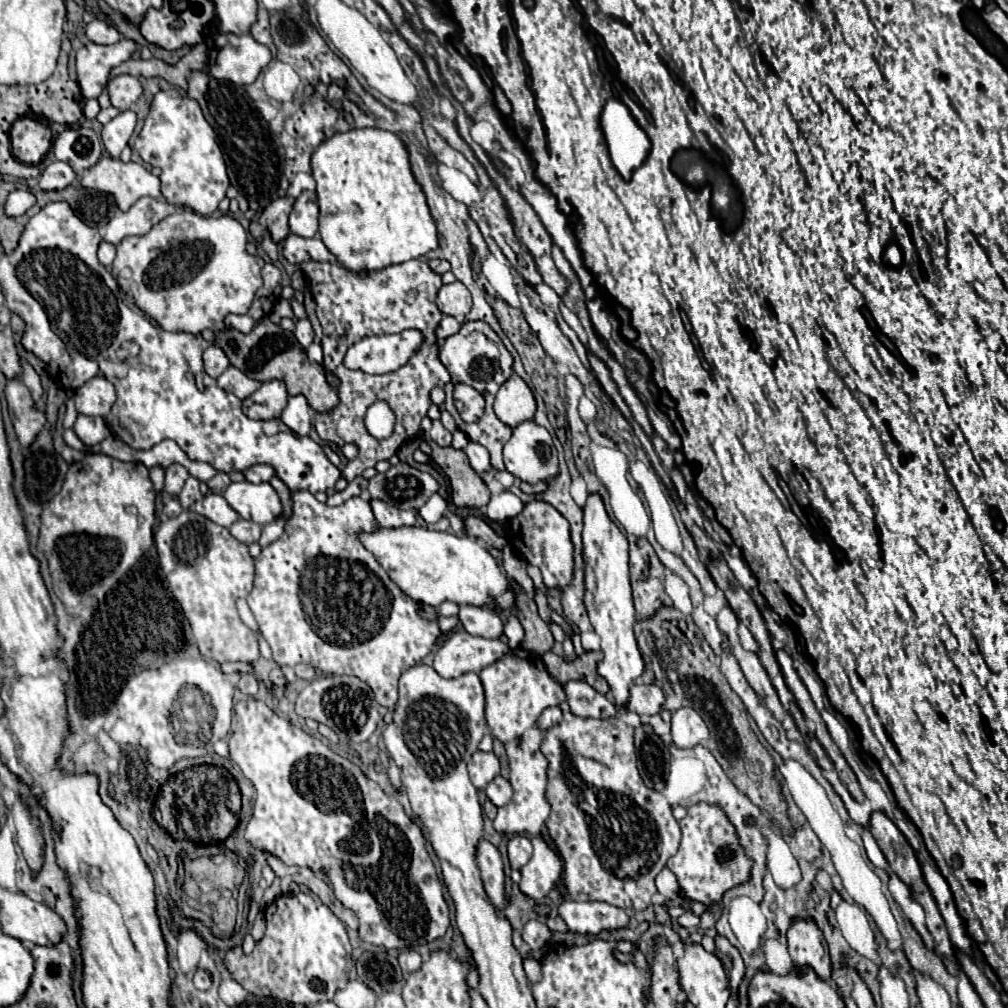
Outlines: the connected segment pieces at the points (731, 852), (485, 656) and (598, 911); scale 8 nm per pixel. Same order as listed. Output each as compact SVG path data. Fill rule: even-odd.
M700 802L688 808L686 818L680 820L680 828L682 828L680 848L668 860L666 868L674 872L686 898L696 900L704 906L712 906L712 904L722 906L724 892L748 882L752 872L752 858L740 846L734 824L728 820L720 804Z
M456 630L434 654L434 670L442 678L458 678L466 672L480 672L508 652L508 644L492 638L472 636Z
M562 902L558 906L560 918L570 932L598 934L602 930L616 930L628 924L624 910L606 902Z

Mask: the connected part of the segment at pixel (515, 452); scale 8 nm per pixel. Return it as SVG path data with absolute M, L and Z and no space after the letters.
M522 422L518 428L514 428L512 438L504 446L504 464L506 470L512 472L518 480L528 482L528 484L538 484L538 482L550 482L560 474L558 470L558 454L552 442L552 436L548 430L534 422Z

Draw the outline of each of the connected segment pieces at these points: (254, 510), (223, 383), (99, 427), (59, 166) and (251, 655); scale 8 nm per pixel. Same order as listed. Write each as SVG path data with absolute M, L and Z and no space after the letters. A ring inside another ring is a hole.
M248 480L232 482L224 490L226 502L238 512L244 520L254 520L256 524L268 524L280 516L282 504L276 490L268 484L252 484Z
M230 366L222 376L218 376L218 386L226 392L232 392L234 396L238 396L240 400L246 400L248 396L252 396L262 384L258 380L248 378L244 372L240 372L238 368Z
M78 416L76 424L74 424L74 432L78 434L78 438L84 444L100 444L106 436L108 436L108 426L104 422L104 418L100 416Z
M52 162L40 176L42 190L64 190L76 180L76 172L66 162Z
M184 510L182 514L162 522L154 534L154 542L158 548L160 568L168 584L168 590L172 598L180 604L180 610L192 628L192 636L202 656L208 660L216 660L218 664L238 662L238 660L256 662L260 658L256 632L240 620L238 610L236 610L236 600L246 598L254 584L254 560L248 552L248 546L234 540L228 528L214 524L212 520L206 520L204 516L192 510Z

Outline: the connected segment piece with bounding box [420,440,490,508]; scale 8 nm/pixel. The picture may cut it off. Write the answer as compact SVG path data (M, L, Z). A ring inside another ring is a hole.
M424 440L420 450L430 456L430 460L442 468L442 472L450 480L450 496L452 502L460 508L482 508L490 500L490 490L482 482L482 478L470 468L466 454L462 450L440 448L432 440Z

